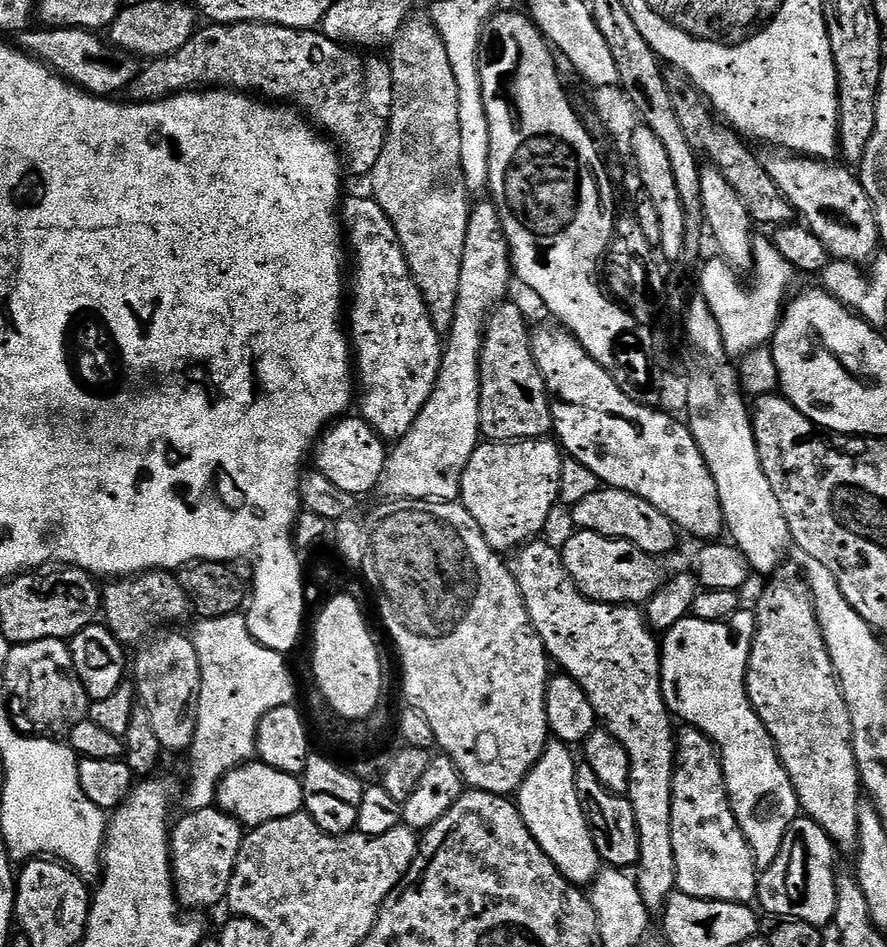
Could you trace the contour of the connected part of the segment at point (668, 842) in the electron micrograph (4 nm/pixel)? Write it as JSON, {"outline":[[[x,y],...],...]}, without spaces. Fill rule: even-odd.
{"outline":[[[537,538],[528,541],[527,544],[515,549],[511,553],[507,566],[512,572],[514,582],[518,582],[518,590],[524,599],[524,605],[528,611],[530,622],[534,626],[534,630],[542,638],[545,650],[548,651],[549,657],[553,661],[556,660],[561,664],[563,671],[570,677],[574,678],[574,682],[578,682],[578,686],[582,686],[582,690],[586,690],[586,698],[590,698],[590,706],[594,706],[596,711],[596,719],[603,727],[608,729],[610,734],[614,734],[614,738],[618,738],[618,742],[622,742],[622,746],[626,746],[626,754],[630,754],[630,786],[628,787],[627,798],[630,806],[634,810],[634,818],[638,826],[638,850],[640,857],[634,869],[634,879],[638,890],[642,894],[642,902],[648,907],[649,913],[656,914],[664,907],[664,903],[673,892],[677,891],[676,887],[676,867],[674,866],[674,842],[670,834],[670,810],[672,809],[672,771],[676,764],[676,737],[677,729],[672,729],[674,725],[674,717],[668,711],[664,695],[662,694],[662,686],[660,685],[660,649],[661,641],[658,639],[657,633],[648,627],[645,619],[645,613],[639,607],[629,606],[627,604],[596,604],[593,600],[587,600],[576,588],[575,582],[570,578],[570,574],[564,565],[564,558],[559,547],[556,548],[552,544],[547,544],[544,538]]]}

